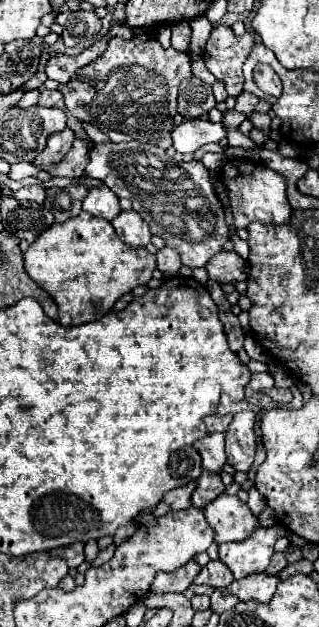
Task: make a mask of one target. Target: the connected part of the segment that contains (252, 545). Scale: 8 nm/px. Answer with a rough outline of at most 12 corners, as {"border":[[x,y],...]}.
{"border":[[261,527],[245,541],[221,543],[219,559],[235,579],[261,573],[287,535]]}

